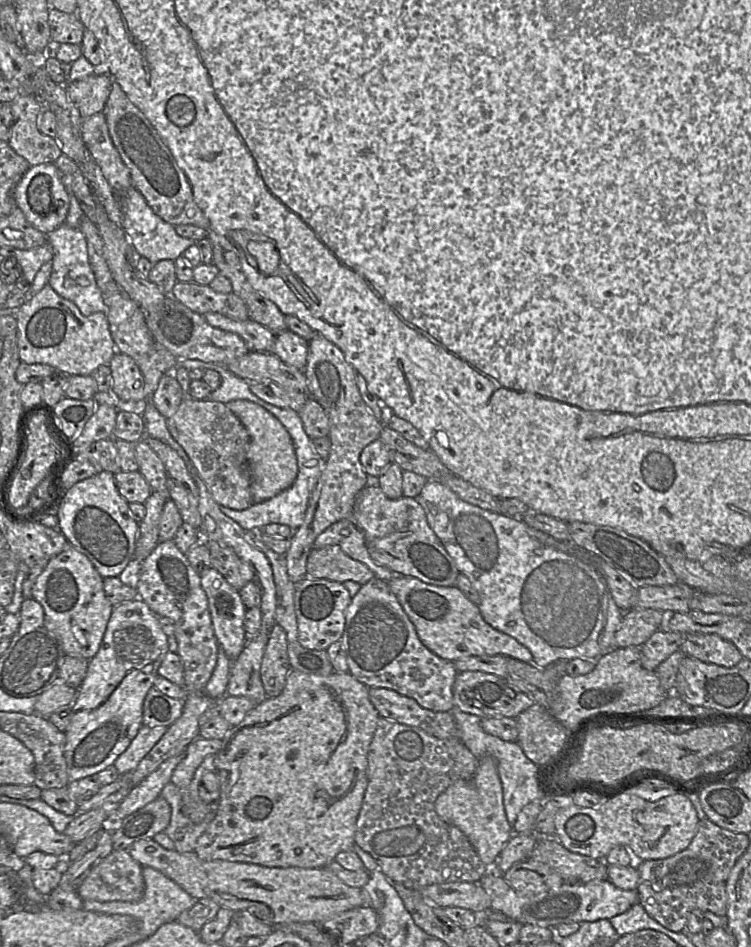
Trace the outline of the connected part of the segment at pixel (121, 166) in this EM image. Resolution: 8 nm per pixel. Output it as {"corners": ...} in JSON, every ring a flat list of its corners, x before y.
{"corners":[[103,112,82,119,81,137,95,162,101,167,107,182,117,194,133,187,130,172,110,137]]}

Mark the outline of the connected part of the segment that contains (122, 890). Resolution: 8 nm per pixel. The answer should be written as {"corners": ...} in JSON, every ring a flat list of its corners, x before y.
{"corners":[[114,850,90,871,76,892,87,901,137,902,143,897,144,890,142,866,131,857,128,850]]}

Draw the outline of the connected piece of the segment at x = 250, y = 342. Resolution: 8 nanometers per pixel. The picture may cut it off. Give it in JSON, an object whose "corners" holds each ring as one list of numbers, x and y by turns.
{"corners":[[208,312,203,317,209,325,238,335,249,351,272,352,275,333,261,324,250,319,236,321,216,312]]}

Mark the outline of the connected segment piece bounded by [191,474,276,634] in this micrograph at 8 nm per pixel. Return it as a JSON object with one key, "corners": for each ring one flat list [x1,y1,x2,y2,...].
{"corners":[[192,474,191,476,199,492,198,510,202,519,199,533,203,540,214,540,220,544,225,544,226,546,232,548,238,557,246,561,252,567,256,575,256,584,261,590,262,594,262,599,259,606,262,623,259,633,270,634,273,626,276,625,276,591,271,566,261,550,254,543,254,534,257,534,258,531,247,531,234,520,222,513,220,506,213,499,201,478,197,474]]}

